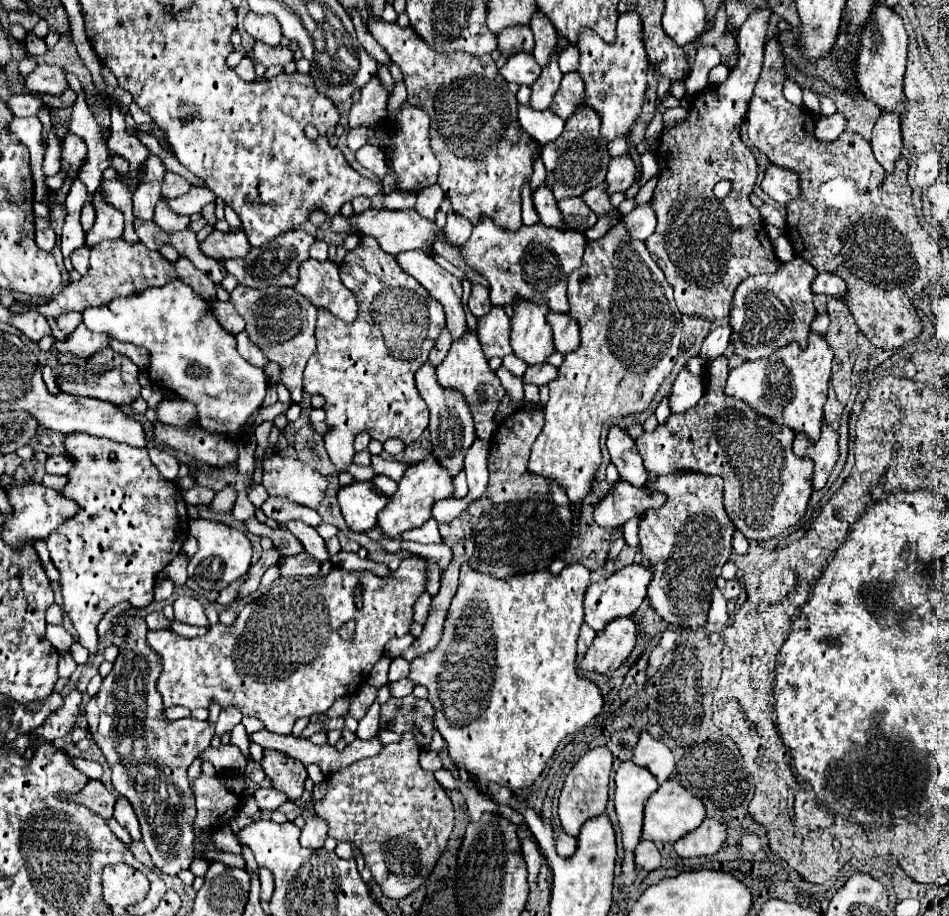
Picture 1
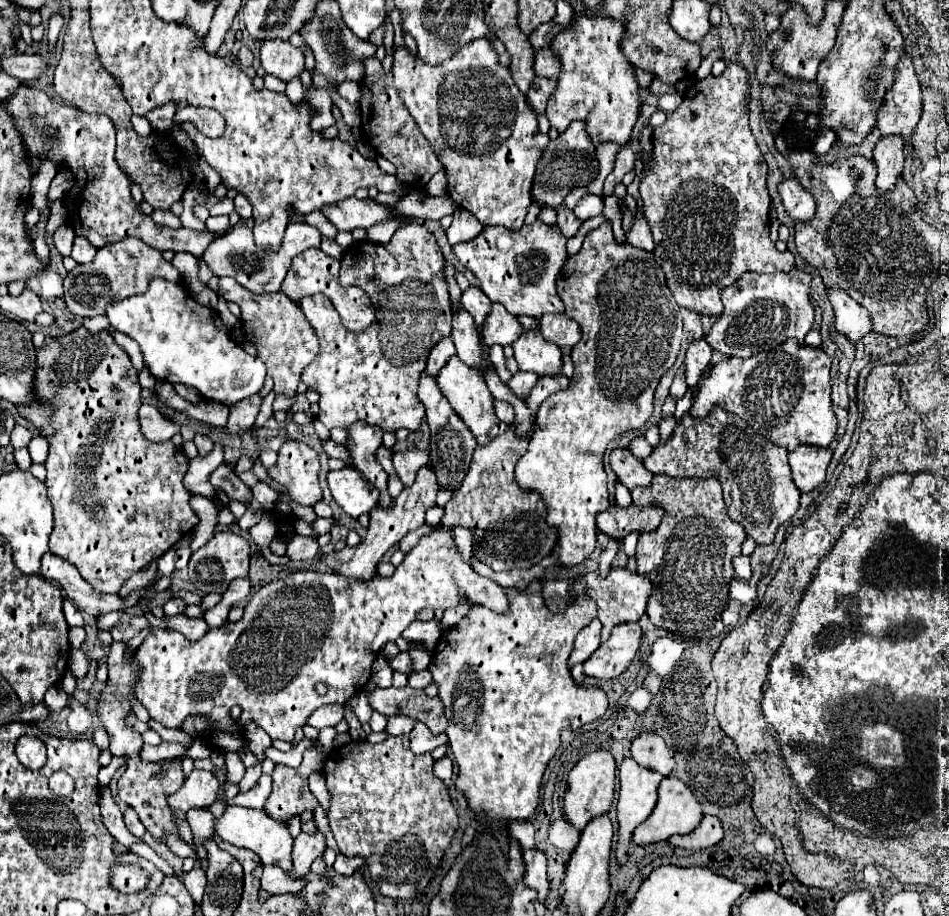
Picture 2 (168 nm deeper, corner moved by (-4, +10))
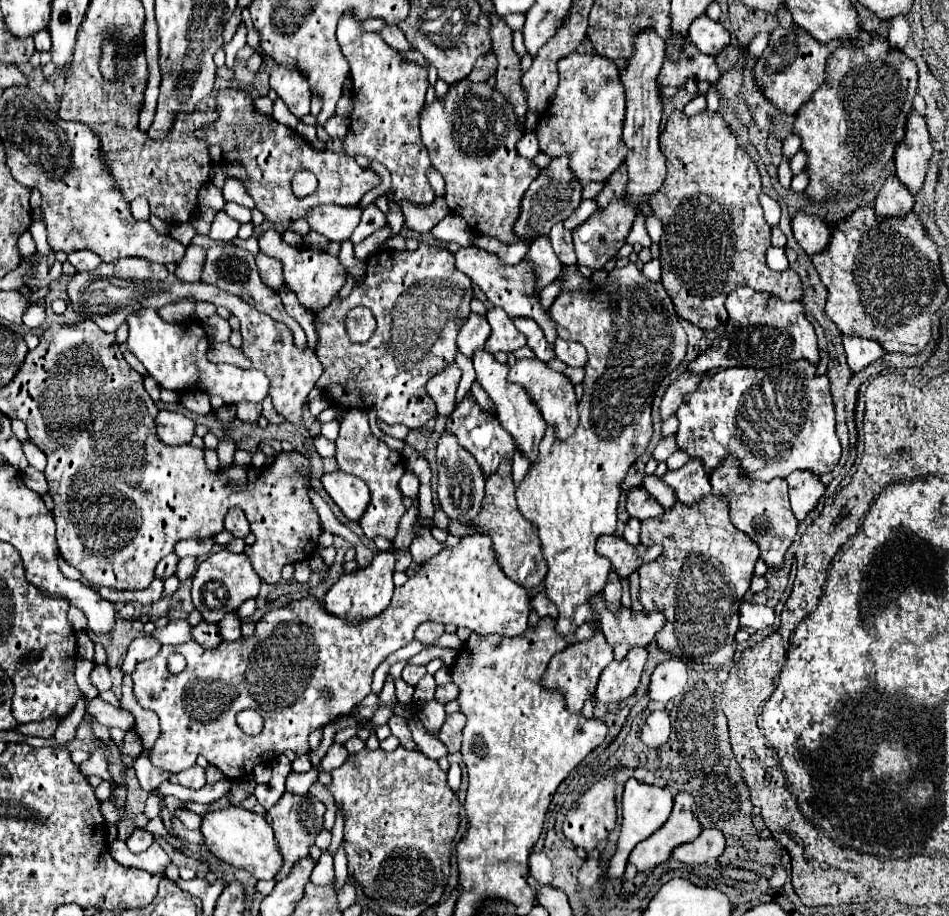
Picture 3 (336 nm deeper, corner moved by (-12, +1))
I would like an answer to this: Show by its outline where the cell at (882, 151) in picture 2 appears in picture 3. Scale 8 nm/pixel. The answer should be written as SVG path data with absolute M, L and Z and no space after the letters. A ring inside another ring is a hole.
M888 177L874 205L876 217L882 217L882 219L904 217L906 213L912 211L912 207L914 207L914 197L910 195L910 191L900 183L900 179Z

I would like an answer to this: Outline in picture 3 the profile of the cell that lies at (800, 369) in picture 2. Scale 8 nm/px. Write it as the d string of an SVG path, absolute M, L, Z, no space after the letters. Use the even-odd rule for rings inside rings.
M804 359L772 369L732 367L704 375L698 387L684 395L676 417L680 423L676 433L676 447L686 451L690 459L700 459L706 471L714 471L728 455L732 455L740 463L742 473L756 481L768 481L774 477L786 479L796 469L824 475L836 467L842 453L836 435L828 377L816 375L816 365L810 365Z

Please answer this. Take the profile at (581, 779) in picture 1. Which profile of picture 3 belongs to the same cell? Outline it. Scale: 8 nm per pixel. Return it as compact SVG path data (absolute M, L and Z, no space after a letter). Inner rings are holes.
M606 777L598 783L594 783L578 801L576 805L566 813L566 819L564 819L564 825L562 825L562 831L566 835L568 841L572 841L574 847L580 847L584 849L586 853L594 851L600 841L604 841L610 831L614 829L616 825L616 801L614 801L614 779L612 777Z

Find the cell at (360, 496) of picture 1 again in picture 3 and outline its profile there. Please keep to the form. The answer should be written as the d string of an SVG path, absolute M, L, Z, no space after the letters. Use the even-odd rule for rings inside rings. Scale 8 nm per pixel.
M334 471L334 473L324 473L320 481L326 493L332 497L332 501L350 521L358 521L364 515L370 503L370 491L362 483L362 479L342 471Z

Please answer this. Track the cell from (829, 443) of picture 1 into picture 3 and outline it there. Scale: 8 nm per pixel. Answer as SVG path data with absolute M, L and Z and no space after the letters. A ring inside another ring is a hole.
M794 471L792 475L786 477L786 483L788 483L788 491L790 491L792 511L798 521L804 521L806 515L818 505L826 487L822 485L820 477L812 475L808 471Z

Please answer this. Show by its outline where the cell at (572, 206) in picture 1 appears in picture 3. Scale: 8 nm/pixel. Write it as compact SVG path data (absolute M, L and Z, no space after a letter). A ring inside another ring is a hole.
M592 199L582 201L582 203L578 205L578 209L576 209L576 211L574 211L566 221L564 221L564 227L570 229L570 231L576 229L576 227L582 225L582 223L584 223L584 221L586 221L586 219L596 211L596 209L598 209L598 205L596 205Z

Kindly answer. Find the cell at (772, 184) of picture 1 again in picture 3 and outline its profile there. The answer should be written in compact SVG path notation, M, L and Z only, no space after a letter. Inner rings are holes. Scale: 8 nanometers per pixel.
M796 213L794 221L792 221L792 231L796 237L796 243L800 245L800 249L806 251L806 255L818 255L820 251L824 251L830 243L830 227L806 213Z

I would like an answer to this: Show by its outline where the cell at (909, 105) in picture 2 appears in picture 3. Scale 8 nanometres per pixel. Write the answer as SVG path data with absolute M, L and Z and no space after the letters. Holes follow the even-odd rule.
M912 111L908 117L906 139L896 147L894 155L896 177L902 181L904 187L908 187L912 195L916 195L922 189L930 157L932 143L926 129L926 119Z

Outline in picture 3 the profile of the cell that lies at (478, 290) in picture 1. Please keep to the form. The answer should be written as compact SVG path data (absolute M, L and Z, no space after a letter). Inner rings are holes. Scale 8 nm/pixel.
M470 315L468 321L464 321L464 325L460 327L460 333L458 333L458 351L462 355L466 355L468 359L472 359L472 355L476 351L482 351L484 349L484 343L490 335L490 327L488 327L488 321L486 317L480 317L480 315Z

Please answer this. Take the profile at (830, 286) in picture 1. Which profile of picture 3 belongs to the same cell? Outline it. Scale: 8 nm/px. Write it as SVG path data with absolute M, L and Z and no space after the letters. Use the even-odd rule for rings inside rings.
M844 335L844 349L846 349L846 361L852 373L862 371L876 359L884 355L884 349L872 341L872 339L860 339L860 337L846 337Z

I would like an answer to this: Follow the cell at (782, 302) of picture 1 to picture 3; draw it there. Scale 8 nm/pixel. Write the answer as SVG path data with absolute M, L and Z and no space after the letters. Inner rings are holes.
M738 287L728 295L726 309L730 317L724 327L724 333L712 341L706 353L698 355L694 361L688 363L688 371L692 375L702 375L710 369L728 367L766 369L798 359L806 359L812 365L818 363L816 333L810 321L806 319L800 301L782 303L778 297L770 293L758 293L748 287Z

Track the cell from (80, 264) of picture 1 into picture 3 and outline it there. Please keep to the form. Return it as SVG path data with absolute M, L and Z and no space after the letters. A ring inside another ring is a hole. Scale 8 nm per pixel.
M74 251L68 255L68 261L76 267L76 271L92 271L100 265L100 259L92 251Z

